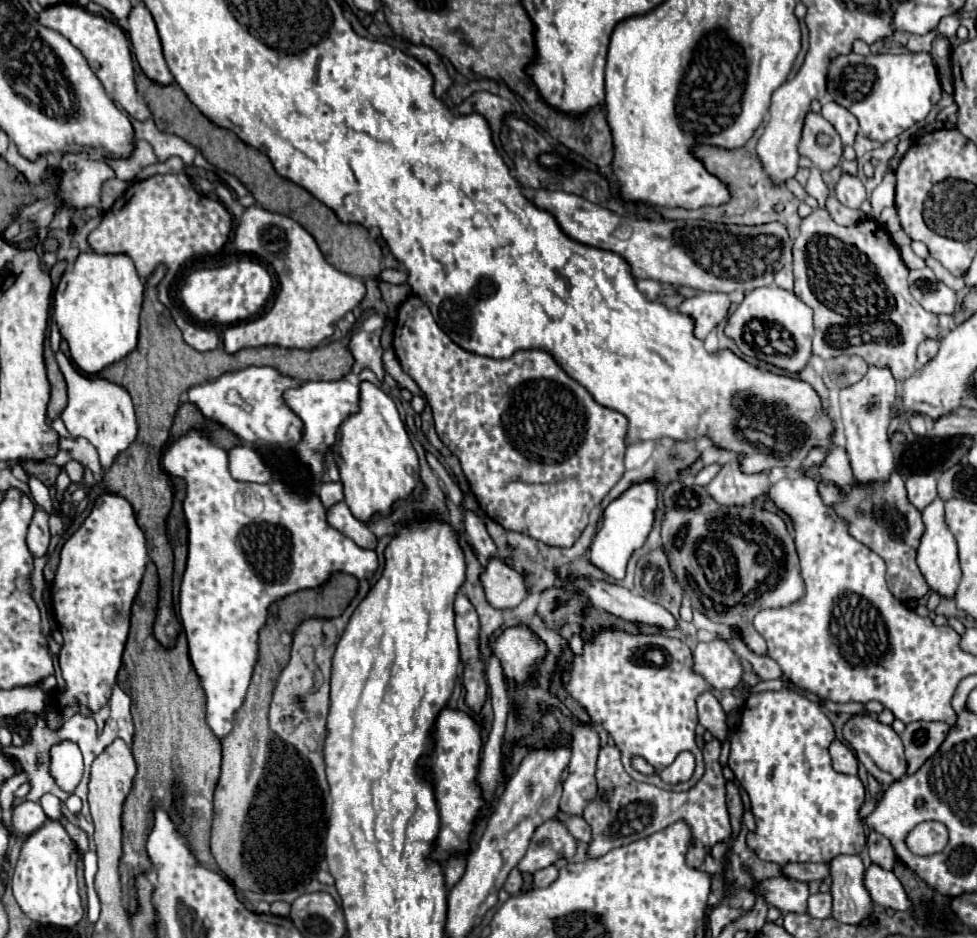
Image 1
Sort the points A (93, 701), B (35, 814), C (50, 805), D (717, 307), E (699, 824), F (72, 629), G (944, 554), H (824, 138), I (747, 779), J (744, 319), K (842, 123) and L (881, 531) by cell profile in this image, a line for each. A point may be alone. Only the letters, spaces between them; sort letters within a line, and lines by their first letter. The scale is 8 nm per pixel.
A F
B
C
D
E
G
H
I
J
K
L

